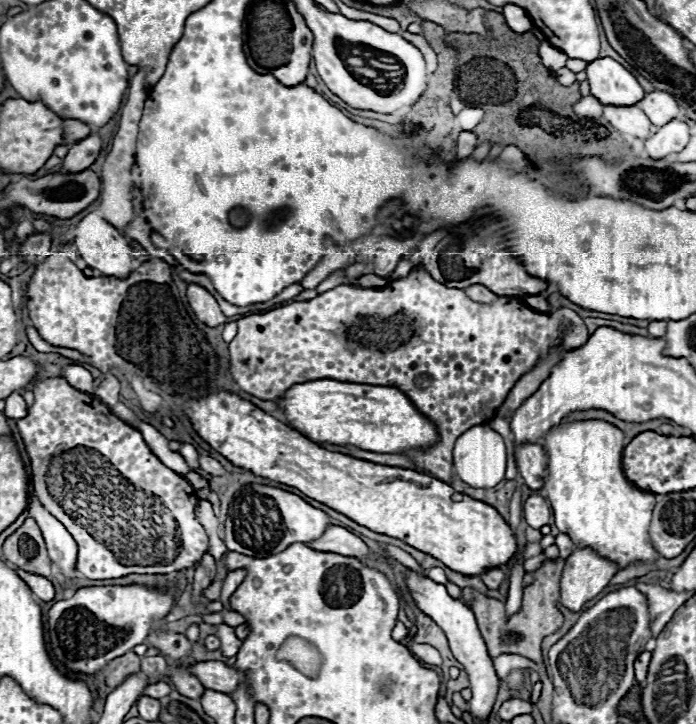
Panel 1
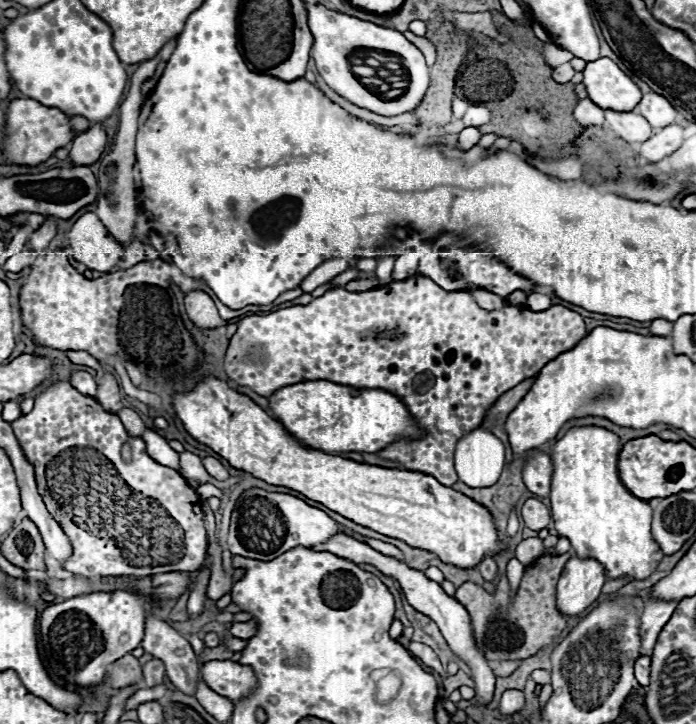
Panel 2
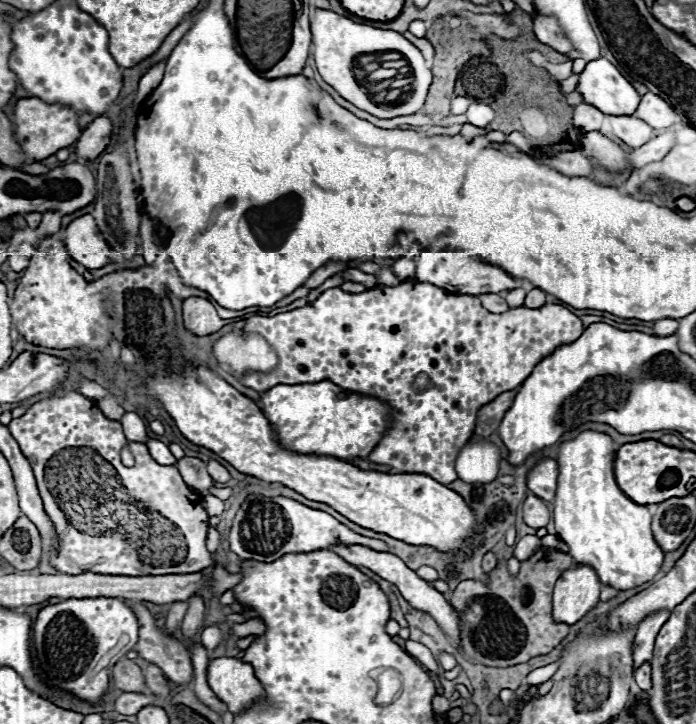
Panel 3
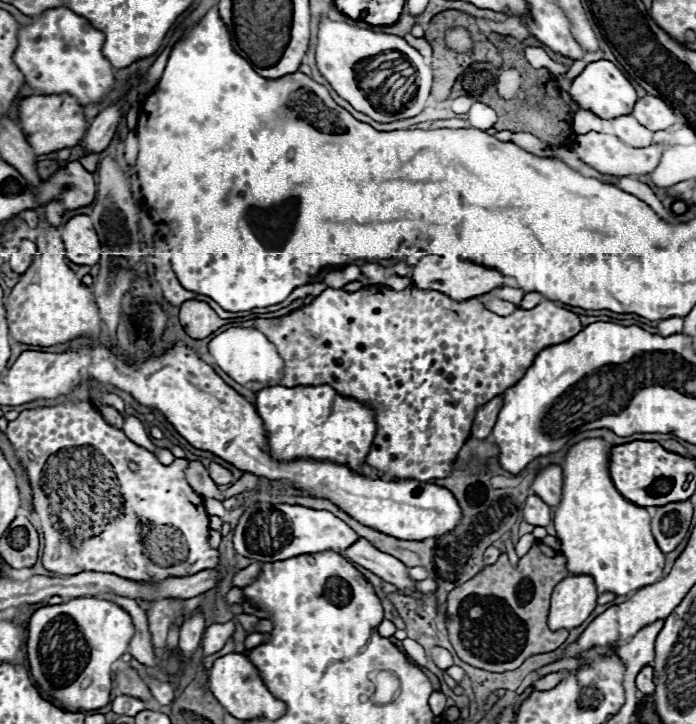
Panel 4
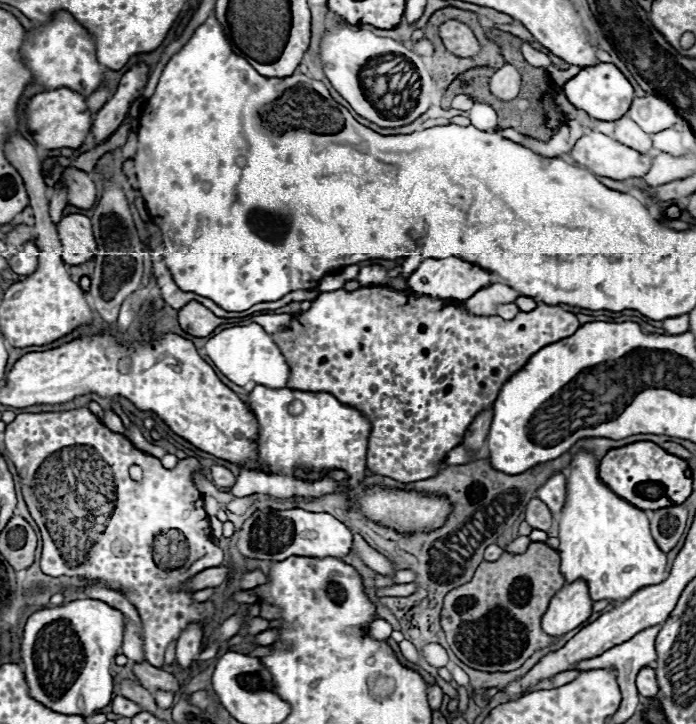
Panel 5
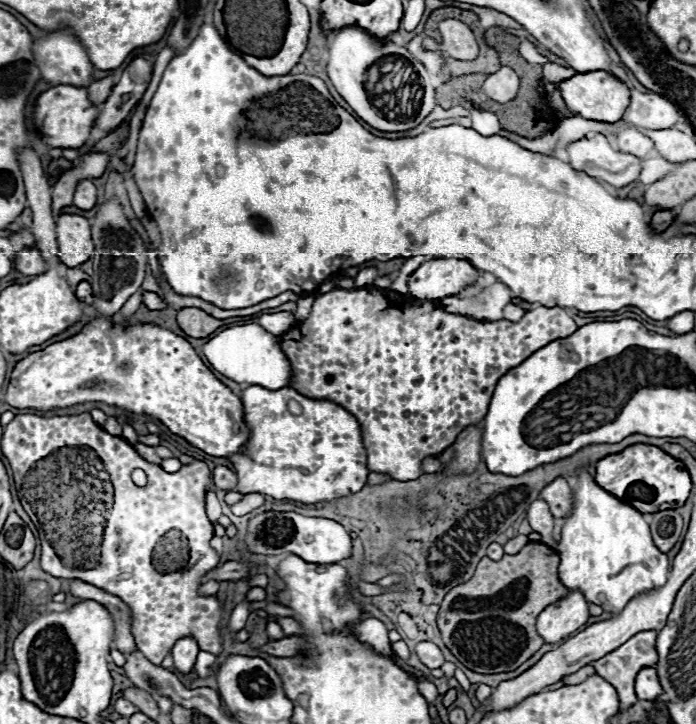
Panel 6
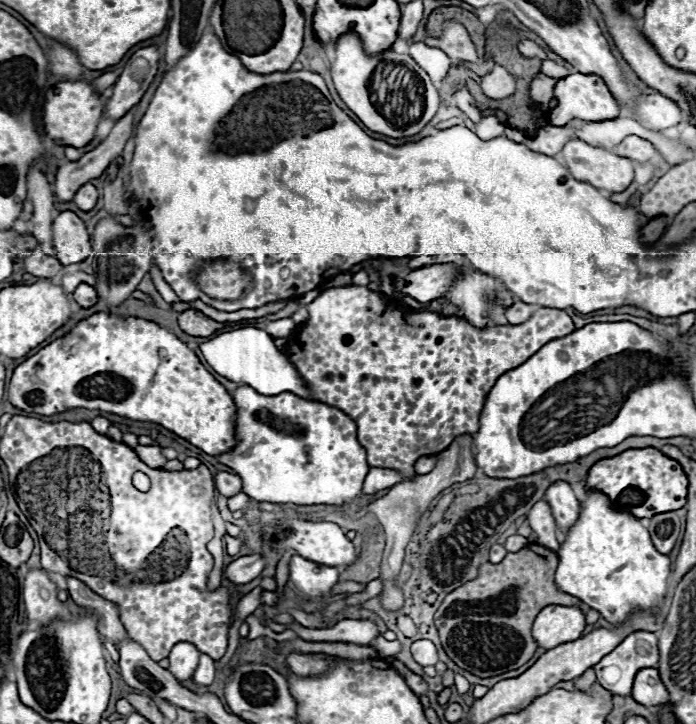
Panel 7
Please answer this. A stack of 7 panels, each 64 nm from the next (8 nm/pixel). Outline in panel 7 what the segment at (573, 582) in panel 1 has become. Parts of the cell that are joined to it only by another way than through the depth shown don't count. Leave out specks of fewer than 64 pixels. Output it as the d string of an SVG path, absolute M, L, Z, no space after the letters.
M550 604L536 616L532 636L538 646L550 650L568 640L582 636L586 626L586 616L578 606L558 606Z

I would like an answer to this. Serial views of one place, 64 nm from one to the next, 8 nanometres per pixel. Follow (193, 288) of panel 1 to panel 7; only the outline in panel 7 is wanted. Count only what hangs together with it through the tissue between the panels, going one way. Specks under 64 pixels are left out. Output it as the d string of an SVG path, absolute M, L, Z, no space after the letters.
M188 308L188 310L180 312L178 324L190 336L210 336L216 330L226 326L224 322L216 322L216 320L208 318L206 314L202 314L200 310L194 310L194 308Z

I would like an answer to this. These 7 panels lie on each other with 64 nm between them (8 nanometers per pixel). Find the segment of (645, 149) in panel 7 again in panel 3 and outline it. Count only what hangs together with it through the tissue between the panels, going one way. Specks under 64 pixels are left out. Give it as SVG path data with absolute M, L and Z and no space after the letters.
M608 116L614 136L630 148L638 148L652 138L652 128L636 116Z

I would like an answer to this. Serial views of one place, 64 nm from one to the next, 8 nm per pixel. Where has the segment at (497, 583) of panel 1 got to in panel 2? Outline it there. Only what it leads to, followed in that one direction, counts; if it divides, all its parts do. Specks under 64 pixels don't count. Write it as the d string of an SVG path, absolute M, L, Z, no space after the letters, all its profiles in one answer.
M486 558L486 560L478 566L478 570L480 570L480 574L482 574L482 578L484 578L486 582L496 582L496 578L498 578L498 568L496 568L496 562L494 562L492 558Z

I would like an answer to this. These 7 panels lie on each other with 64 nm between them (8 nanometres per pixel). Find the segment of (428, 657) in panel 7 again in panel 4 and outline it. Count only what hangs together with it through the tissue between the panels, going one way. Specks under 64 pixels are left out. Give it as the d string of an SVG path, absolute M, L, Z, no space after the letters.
M432 648L430 650L430 656L432 656L432 660L436 662L436 666L438 668L442 668L442 670L448 670L454 662L452 662L452 654L448 652L448 650L444 650L444 648Z

